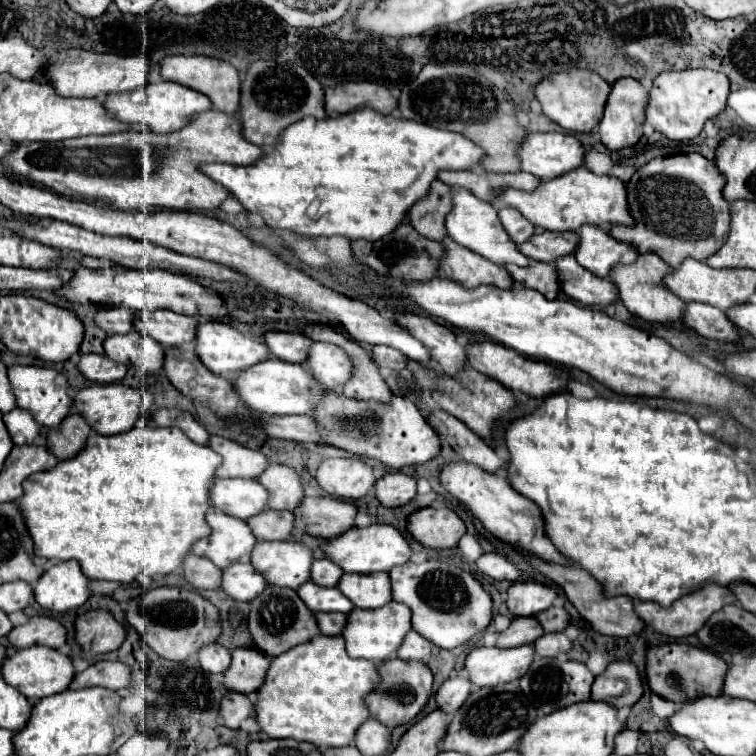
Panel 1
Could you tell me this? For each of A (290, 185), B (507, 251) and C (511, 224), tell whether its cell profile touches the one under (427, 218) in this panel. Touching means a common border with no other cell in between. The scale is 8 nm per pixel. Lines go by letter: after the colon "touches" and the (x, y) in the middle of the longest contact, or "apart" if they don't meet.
A: touches (420, 198)
B: touches (448, 212)
C: apart

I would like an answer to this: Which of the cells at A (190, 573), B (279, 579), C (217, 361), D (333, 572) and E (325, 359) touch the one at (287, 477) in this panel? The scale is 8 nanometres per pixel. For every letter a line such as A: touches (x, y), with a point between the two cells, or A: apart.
A: apart
B: apart
C: apart
D: apart
E: apart

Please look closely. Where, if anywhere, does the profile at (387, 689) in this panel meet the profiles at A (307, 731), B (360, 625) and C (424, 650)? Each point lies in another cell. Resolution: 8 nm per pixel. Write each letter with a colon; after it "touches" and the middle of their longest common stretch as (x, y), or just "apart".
A: touches (371, 691)
B: touches (386, 660)
C: touches (410, 660)

